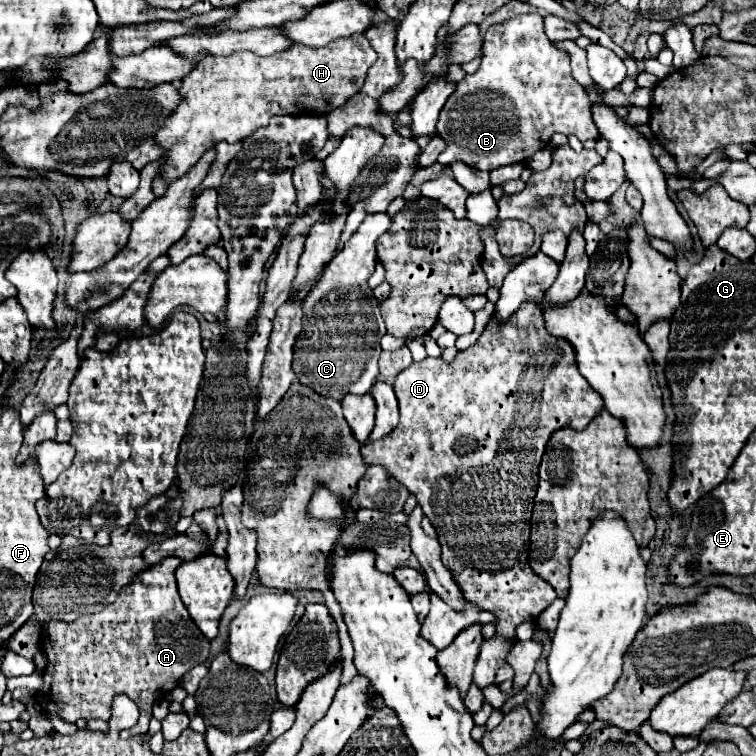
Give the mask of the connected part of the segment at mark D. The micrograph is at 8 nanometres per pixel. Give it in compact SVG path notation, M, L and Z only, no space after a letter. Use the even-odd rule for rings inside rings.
M524 302L524 306L504 322L490 318L478 342L458 352L452 362L444 362L442 358L412 362L398 374L394 392L400 404L400 424L388 436L366 442L360 454L368 466L384 466L390 478L398 478L398 482L418 498L418 504L438 532L442 562L452 572L464 598L498 616L498 636L482 644L474 668L474 684L486 688L494 682L496 670L504 666L514 628L534 620L556 600L556 590L538 574L532 574L528 566L530 516L546 442L552 432L562 426L584 430L604 408L604 402L578 372L572 344L548 334L542 308L534 302ZM460 548L472 550L474 554L460 554Z

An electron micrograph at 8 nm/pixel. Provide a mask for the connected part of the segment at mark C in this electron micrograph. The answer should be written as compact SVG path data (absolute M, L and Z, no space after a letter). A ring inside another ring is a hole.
M372 214L368 216L356 234L344 244L344 248L332 258L332 262L324 268L320 282L310 290L310 294L302 300L304 322L314 322L312 340L308 334L298 336L294 346L292 370L296 378L312 386L318 394L332 396L340 400L346 394L368 394L378 376L378 356L382 352L380 338L386 334L384 318L380 314L380 304L368 288L368 278L374 272L376 260L376 240L380 234L388 232L390 216L388 214Z

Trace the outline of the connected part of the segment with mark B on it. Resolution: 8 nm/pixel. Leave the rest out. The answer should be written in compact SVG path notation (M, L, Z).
M520 14L506 22L492 24L484 34L482 66L476 74L466 76L456 84L454 94L444 104L436 132L444 138L446 150L438 156L442 166L456 160L476 166L478 170L494 170L504 164L528 160L536 150L548 146L554 132L574 134L582 142L598 138L598 128L592 120L592 104L584 86L572 78L570 54L558 48L544 32L544 18L540 14Z

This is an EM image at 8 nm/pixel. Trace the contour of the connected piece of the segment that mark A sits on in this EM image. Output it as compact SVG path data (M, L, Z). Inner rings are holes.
M164 558L164 562L146 568L120 590L118 598L112 604L108 604L98 614L86 614L72 622L48 620L44 624L42 646L44 652L48 654L48 666L42 674L44 688L36 694L38 704L42 706L44 712L58 712L68 722L76 722L78 718L108 720L112 698L116 694L126 694L138 704L140 720L134 728L122 730L120 736L128 738L148 730L154 702L164 698L168 690L178 686L180 678L190 668L194 668L196 664L204 664L210 650L210 642L204 638L198 626L190 622L192 618L178 596L174 572L180 564L182 564L180 558Z

